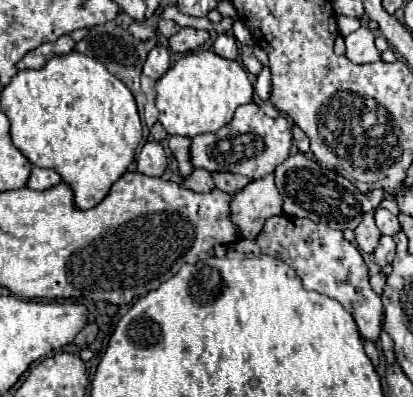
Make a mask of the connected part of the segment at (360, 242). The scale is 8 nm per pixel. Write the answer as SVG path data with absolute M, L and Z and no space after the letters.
M370 212L370 214L364 214L364 218L362 218L362 222L356 226L354 234L356 234L356 246L358 246L362 252L372 254L374 248L378 246L378 240L380 240L380 232L378 232L378 228L376 228L376 224L374 224L374 214L372 214L372 212Z

